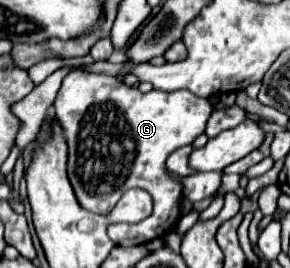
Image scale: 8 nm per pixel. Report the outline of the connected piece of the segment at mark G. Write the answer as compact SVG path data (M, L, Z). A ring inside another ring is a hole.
M73 70L63 78L61 90L53 106L69 144L69 168L67 168L69 182L75 190L79 204L85 210L95 214L107 214L119 202L121 194L129 188L141 188L153 196L153 212L147 220L141 220L139 224L109 226L109 238L113 240L113 244L117 246L147 244L149 240L161 238L169 230L169 222L171 222L171 228L177 224L177 220L181 218L181 208L179 208L181 184L177 184L167 174L165 160L175 148L183 144L191 144L199 134L203 134L209 114L213 112L213 106L209 104L209 100L199 98L189 90L175 90L175 92L151 90L143 94L139 88L125 86L117 78L103 76L103 74L89 74L85 70Z

